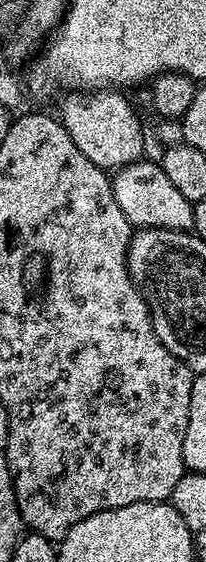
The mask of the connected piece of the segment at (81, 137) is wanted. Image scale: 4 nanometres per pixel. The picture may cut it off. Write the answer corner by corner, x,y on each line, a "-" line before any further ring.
73,90
61,104
59,119
71,134
71,142
95,162
95,166
106,170
125,168
136,164
146,155
145,136
141,133
141,120
121,90

